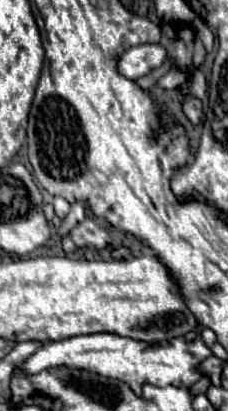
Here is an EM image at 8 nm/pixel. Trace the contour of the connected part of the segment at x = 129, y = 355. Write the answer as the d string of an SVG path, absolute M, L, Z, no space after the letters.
M88 334L88 336L78 336L78 338L66 338L66 342L46 342L42 344L32 356L28 356L18 370L24 374L38 374L48 368L78 368L78 370L88 370L112 380L122 380L126 382L136 394L142 394L142 386L154 384L154 386L180 386L188 388L194 384L202 374L198 374L196 366L204 358L212 354L211 349L202 342L186 342L184 338L174 338L174 342L166 346L146 346L146 342L134 342L132 338L118 338L116 334Z

